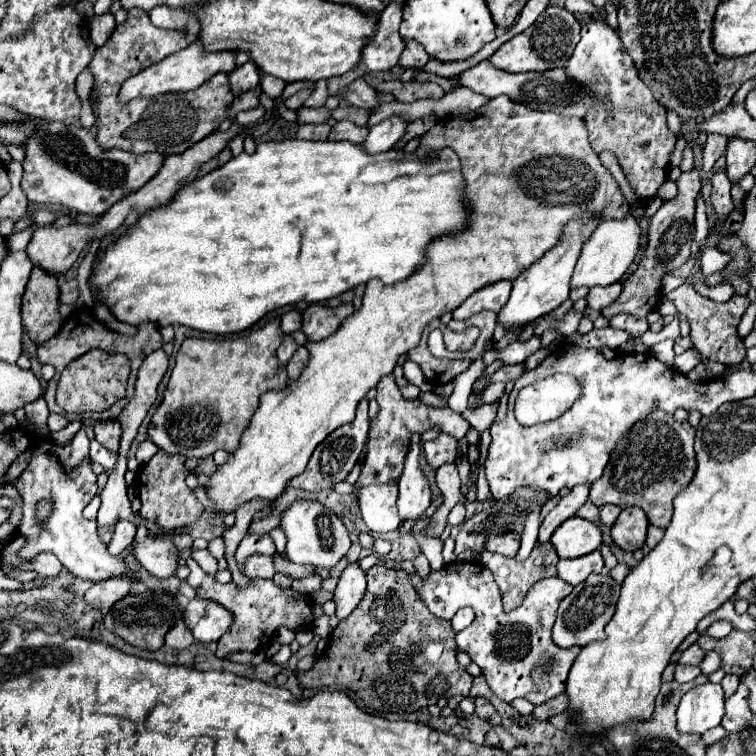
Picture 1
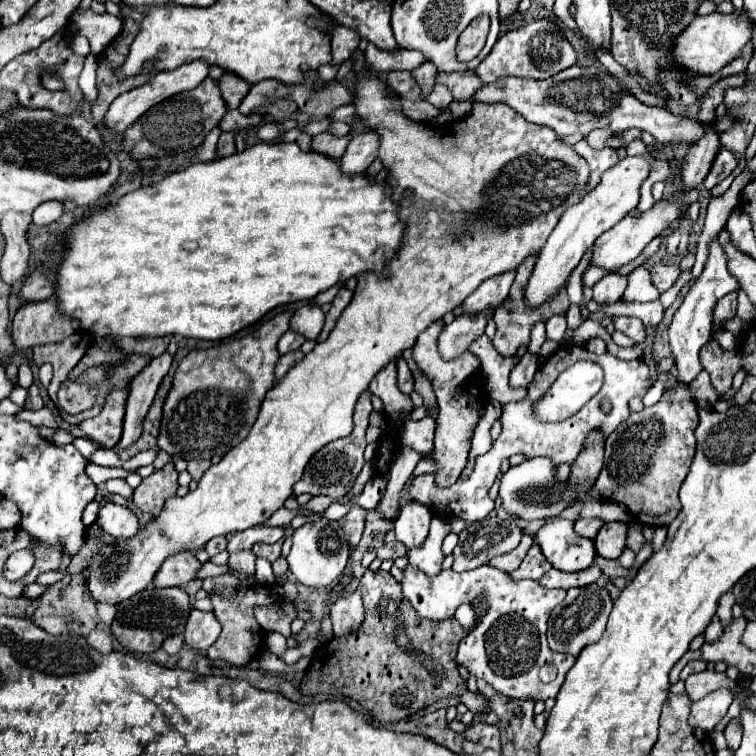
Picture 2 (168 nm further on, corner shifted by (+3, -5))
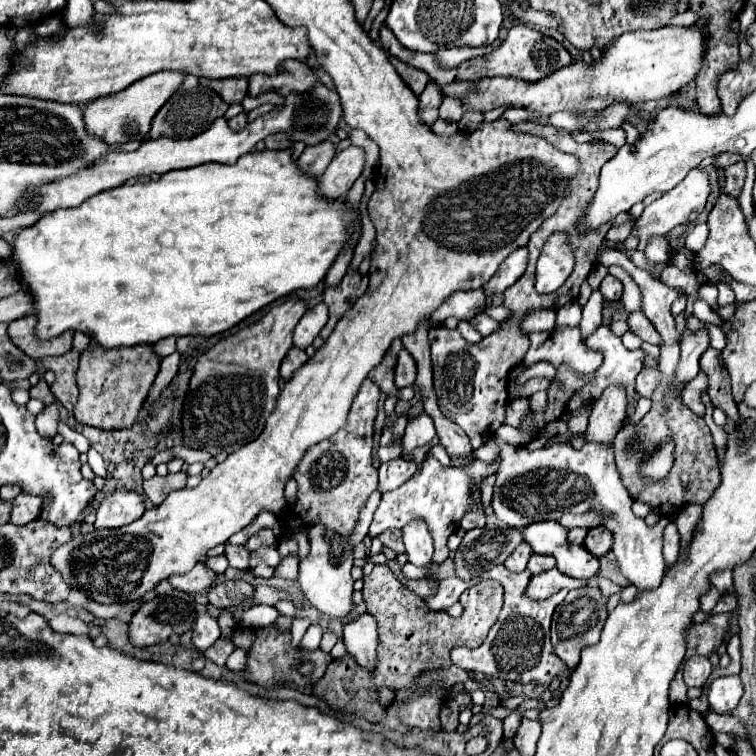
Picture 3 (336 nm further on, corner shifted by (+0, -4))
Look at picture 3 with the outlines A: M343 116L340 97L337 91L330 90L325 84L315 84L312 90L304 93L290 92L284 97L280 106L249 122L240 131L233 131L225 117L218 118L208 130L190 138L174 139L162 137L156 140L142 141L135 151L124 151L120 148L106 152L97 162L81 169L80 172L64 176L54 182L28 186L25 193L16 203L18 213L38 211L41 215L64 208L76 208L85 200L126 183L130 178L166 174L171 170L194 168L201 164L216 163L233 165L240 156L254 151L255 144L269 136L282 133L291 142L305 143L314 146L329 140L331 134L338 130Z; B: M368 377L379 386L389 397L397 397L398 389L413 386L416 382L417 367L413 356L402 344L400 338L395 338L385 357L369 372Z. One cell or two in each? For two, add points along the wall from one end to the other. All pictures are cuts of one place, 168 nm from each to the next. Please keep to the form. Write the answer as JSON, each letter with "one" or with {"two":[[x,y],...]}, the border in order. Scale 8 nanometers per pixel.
{"A":"one","B":{"two":[[404,347],[398,352],[393,369],[393,383],[398,388]]}}

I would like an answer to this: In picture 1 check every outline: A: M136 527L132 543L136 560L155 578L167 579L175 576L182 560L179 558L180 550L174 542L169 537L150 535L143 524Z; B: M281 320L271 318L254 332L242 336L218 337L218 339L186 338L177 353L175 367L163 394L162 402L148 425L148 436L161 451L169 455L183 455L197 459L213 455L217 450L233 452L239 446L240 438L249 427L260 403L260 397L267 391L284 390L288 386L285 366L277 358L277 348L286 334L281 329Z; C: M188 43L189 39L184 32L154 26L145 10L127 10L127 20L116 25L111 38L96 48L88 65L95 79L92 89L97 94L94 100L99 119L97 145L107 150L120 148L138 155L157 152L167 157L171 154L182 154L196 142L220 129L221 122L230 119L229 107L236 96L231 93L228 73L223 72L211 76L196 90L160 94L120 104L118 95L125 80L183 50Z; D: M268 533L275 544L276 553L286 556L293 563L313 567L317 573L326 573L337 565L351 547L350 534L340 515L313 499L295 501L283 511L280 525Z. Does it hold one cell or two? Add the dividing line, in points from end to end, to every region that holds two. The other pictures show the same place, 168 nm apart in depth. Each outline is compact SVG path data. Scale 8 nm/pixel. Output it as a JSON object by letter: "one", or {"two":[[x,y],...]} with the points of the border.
{"A":"one","B":"one","C":"one","D":{"two":[[280,525],[285,537],[285,555]]}}

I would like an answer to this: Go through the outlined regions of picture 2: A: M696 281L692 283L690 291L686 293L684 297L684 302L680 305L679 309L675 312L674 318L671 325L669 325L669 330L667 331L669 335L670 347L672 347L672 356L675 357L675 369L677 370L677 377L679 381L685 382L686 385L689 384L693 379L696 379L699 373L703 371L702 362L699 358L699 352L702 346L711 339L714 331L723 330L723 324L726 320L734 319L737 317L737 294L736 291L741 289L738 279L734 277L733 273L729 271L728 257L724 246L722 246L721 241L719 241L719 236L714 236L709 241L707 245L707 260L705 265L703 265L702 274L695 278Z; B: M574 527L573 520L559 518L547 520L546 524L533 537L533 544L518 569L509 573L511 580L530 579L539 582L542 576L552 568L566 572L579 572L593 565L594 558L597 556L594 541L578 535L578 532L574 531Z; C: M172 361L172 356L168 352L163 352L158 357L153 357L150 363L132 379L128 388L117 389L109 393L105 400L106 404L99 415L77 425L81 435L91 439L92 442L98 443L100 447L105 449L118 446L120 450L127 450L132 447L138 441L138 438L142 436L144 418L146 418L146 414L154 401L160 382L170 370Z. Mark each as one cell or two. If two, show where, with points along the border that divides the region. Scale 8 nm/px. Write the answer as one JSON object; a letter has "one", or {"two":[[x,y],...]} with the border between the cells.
{"A":{"two":[[735,292],[728,292],[723,295],[713,306],[710,326],[714,330]]},"B":{"two":[[533,542],[538,545],[543,556],[553,567]]},"C":{"two":[[128,388],[122,414],[121,435],[117,445]]}}

